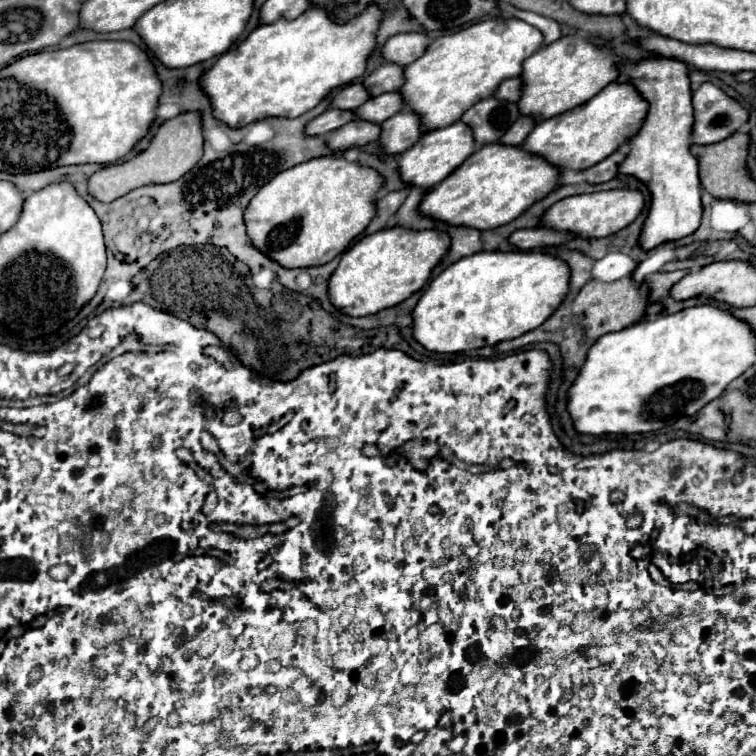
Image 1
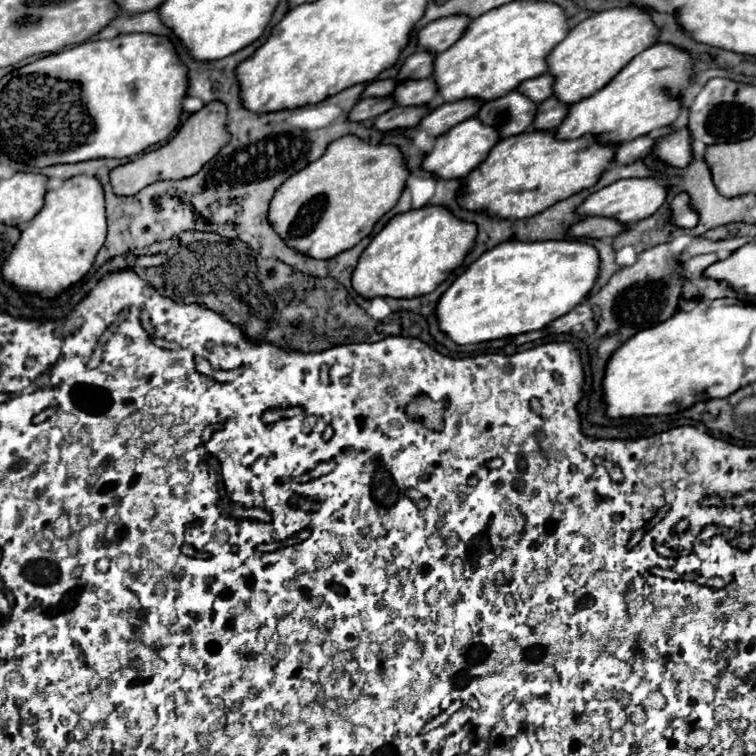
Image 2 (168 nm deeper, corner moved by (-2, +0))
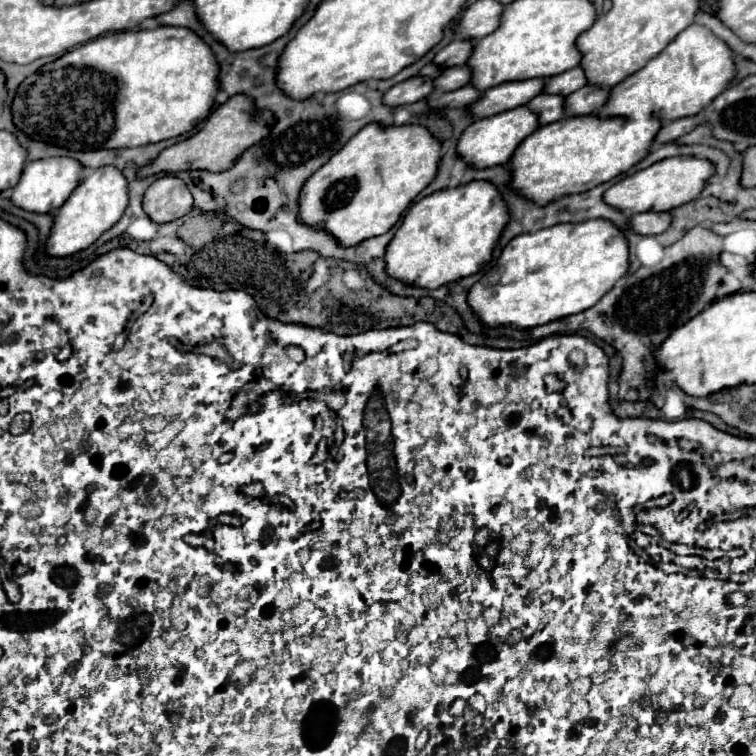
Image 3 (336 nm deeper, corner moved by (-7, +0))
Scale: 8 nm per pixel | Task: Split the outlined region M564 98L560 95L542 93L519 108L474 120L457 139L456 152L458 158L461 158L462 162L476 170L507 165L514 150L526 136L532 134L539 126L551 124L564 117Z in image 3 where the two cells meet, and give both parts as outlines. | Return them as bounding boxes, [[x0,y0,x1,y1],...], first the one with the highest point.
[[523,93,564,126],[456,105,538,170]]

